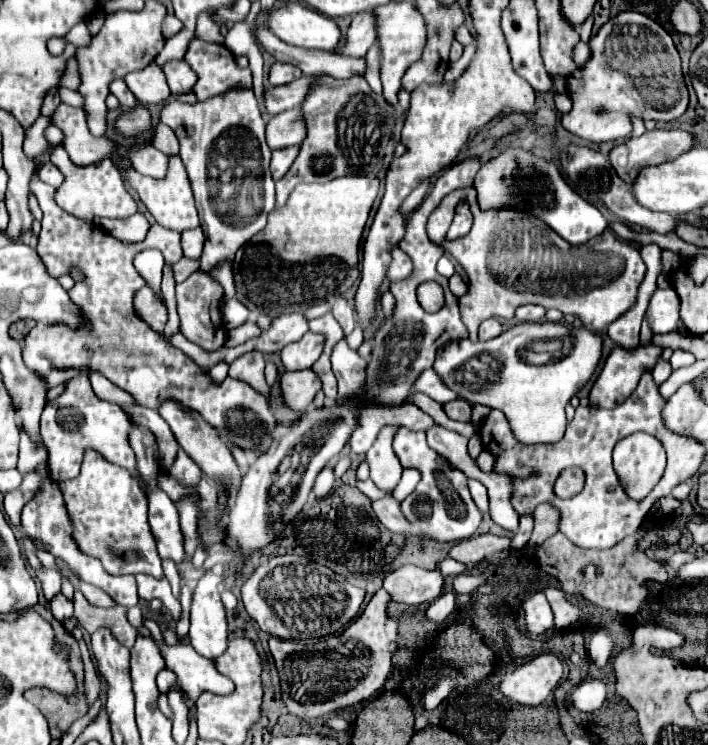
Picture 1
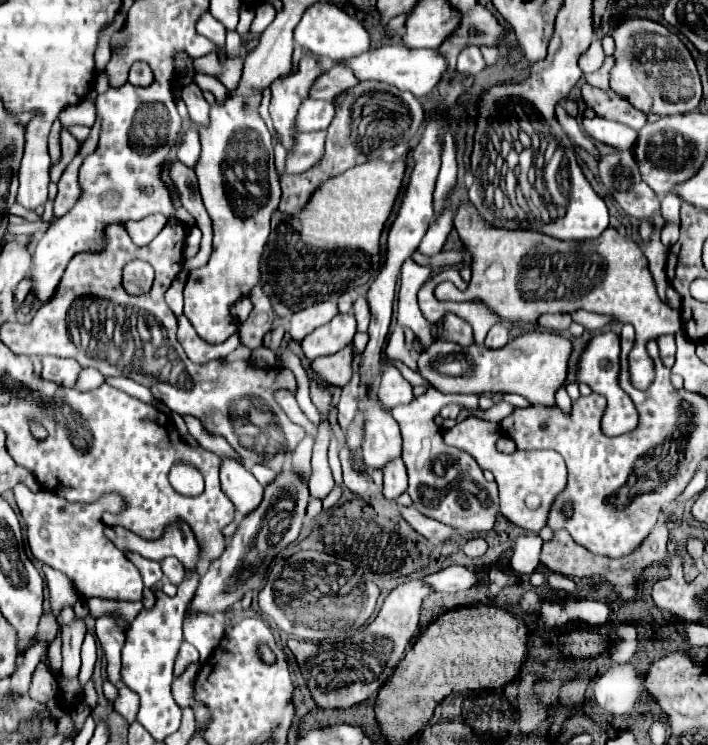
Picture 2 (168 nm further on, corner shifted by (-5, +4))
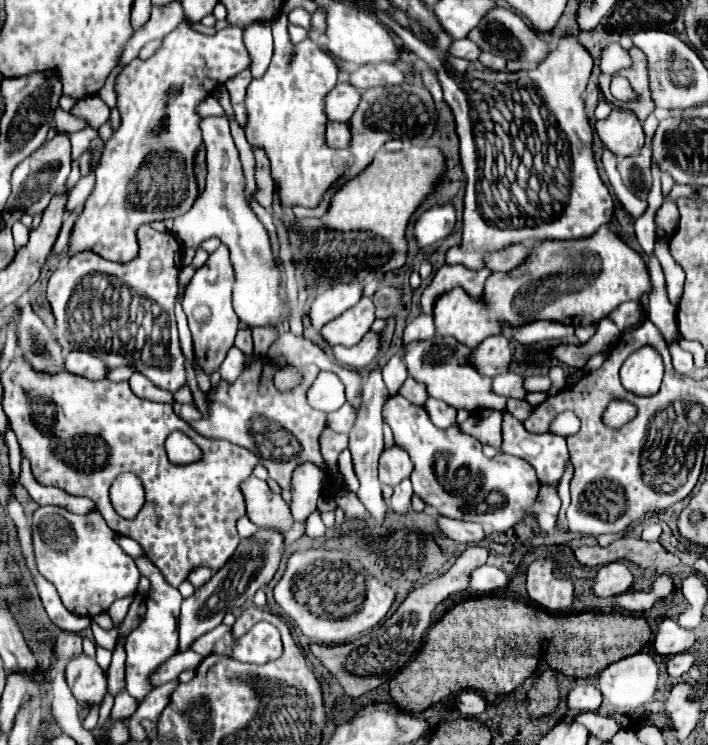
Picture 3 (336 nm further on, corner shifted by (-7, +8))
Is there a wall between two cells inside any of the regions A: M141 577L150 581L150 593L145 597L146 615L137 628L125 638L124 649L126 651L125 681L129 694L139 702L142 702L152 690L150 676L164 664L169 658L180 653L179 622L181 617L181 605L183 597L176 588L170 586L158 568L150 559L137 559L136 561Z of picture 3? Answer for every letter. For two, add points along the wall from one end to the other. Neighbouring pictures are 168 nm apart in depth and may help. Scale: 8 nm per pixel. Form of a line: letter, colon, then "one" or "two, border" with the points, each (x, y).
A: one

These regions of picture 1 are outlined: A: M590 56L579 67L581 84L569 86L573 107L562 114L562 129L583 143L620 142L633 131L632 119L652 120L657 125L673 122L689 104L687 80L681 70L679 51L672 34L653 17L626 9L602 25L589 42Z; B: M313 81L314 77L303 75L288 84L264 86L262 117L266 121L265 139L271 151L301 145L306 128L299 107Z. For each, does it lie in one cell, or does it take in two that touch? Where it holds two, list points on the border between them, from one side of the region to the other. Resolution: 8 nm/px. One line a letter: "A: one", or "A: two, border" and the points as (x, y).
A: one
B: two, border (298, 108), (296, 106), (284, 109), (272, 115), (266, 121)

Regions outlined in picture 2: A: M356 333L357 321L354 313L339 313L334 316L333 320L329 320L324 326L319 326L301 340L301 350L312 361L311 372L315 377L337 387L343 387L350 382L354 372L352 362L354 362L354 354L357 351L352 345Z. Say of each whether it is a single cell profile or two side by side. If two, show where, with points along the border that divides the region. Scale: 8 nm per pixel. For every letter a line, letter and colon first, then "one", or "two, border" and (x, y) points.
A: two, border (351, 344), (331, 354), (319, 355), (313, 361)

